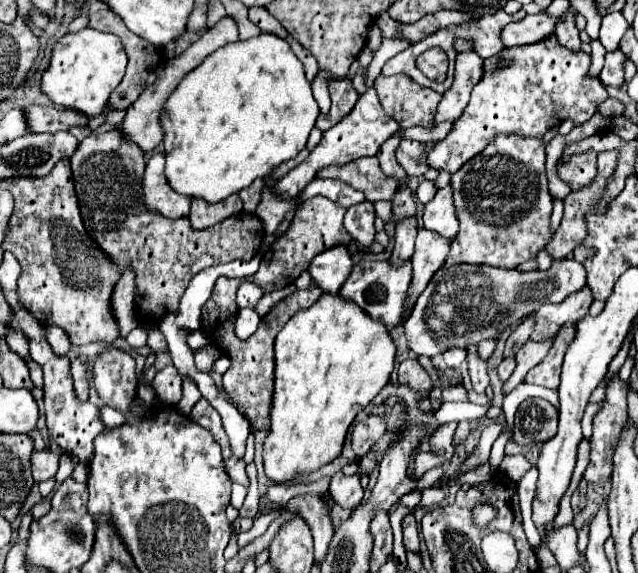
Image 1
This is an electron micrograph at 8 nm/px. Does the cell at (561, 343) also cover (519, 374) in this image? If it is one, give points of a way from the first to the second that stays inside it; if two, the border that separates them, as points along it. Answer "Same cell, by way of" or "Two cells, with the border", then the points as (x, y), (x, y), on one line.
Two cells, with the border (524, 381), (525, 376), (532, 372), (539, 362), (543, 361), (554, 339)

